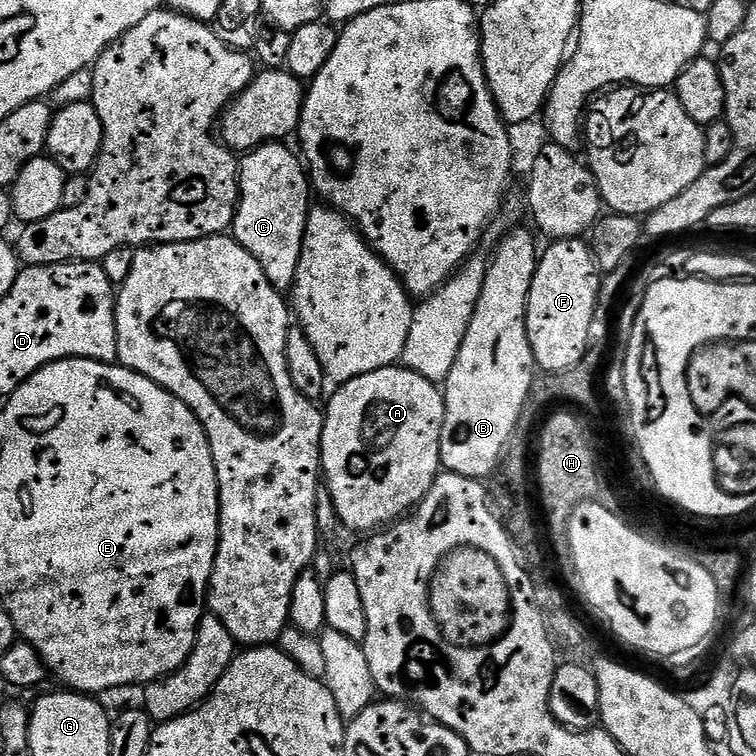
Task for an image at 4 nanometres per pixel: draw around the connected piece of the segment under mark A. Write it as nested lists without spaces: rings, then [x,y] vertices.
[[[393,366],[362,374],[335,389],[328,412],[323,413],[324,429],[320,439],[320,462],[326,487],[334,498],[339,523],[357,528],[360,534],[401,519],[413,511],[442,471],[440,439],[444,425],[444,394],[433,381],[403,366]]]

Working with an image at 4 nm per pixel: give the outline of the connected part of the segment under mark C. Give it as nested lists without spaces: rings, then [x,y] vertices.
[[[273,142],[270,144],[263,144],[260,148],[253,148],[251,152],[243,153],[242,159],[238,164],[238,171],[240,174],[240,198],[236,206],[236,219],[232,221],[230,229],[231,235],[243,246],[248,253],[262,266],[262,270],[266,274],[266,278],[275,286],[281,293],[287,293],[291,289],[294,282],[294,274],[298,274],[298,258],[302,254],[302,242],[304,241],[304,231],[306,230],[306,218],[308,217],[308,209],[310,201],[308,201],[308,192],[310,196],[310,176],[306,171],[305,165],[302,163],[301,157],[288,149],[289,145],[284,142]]]

